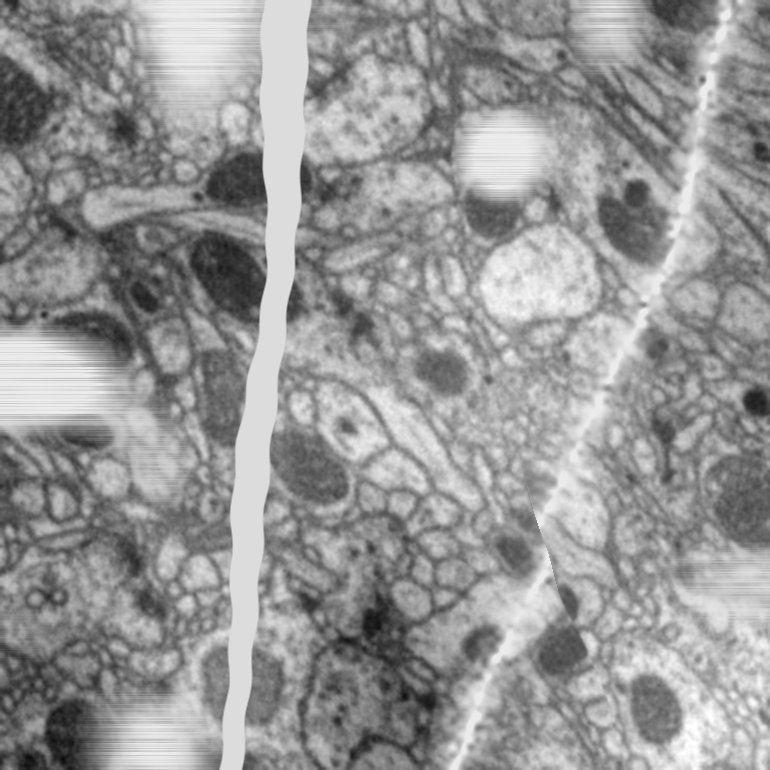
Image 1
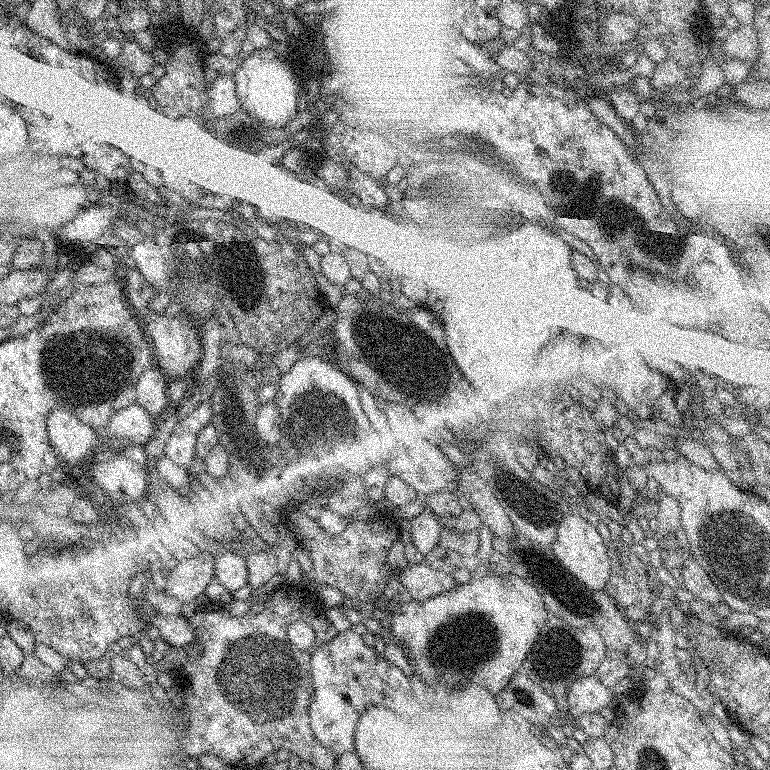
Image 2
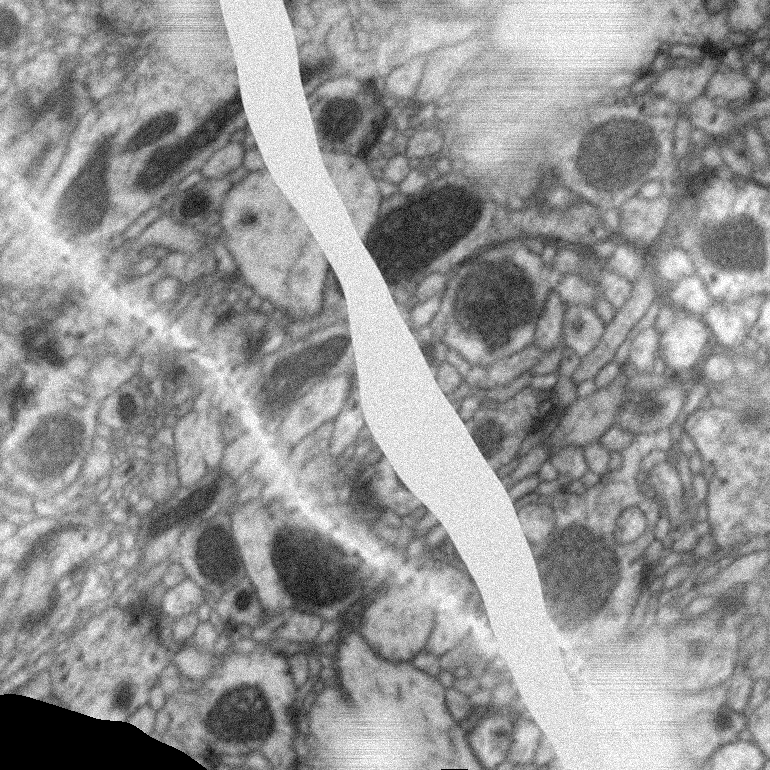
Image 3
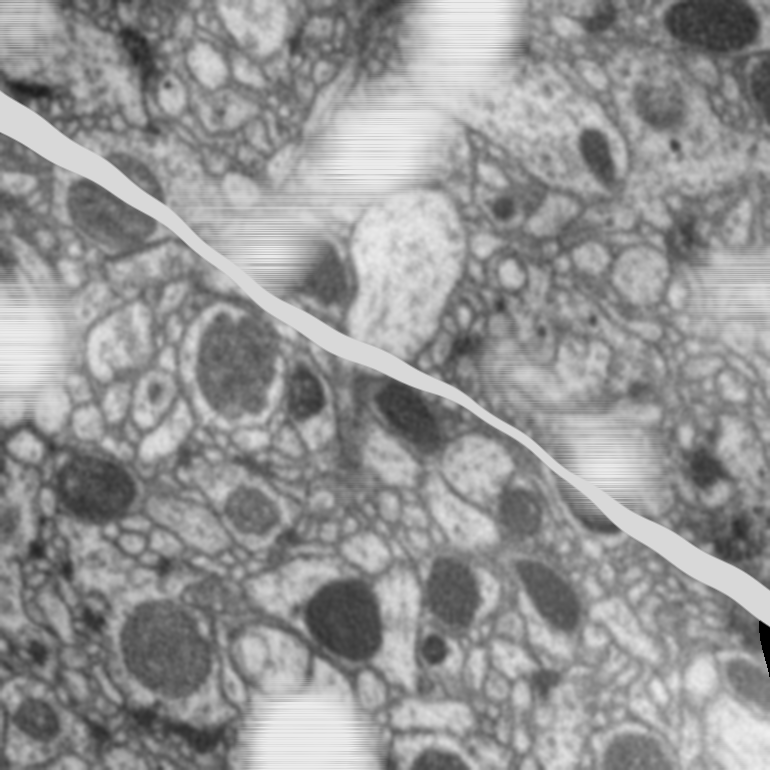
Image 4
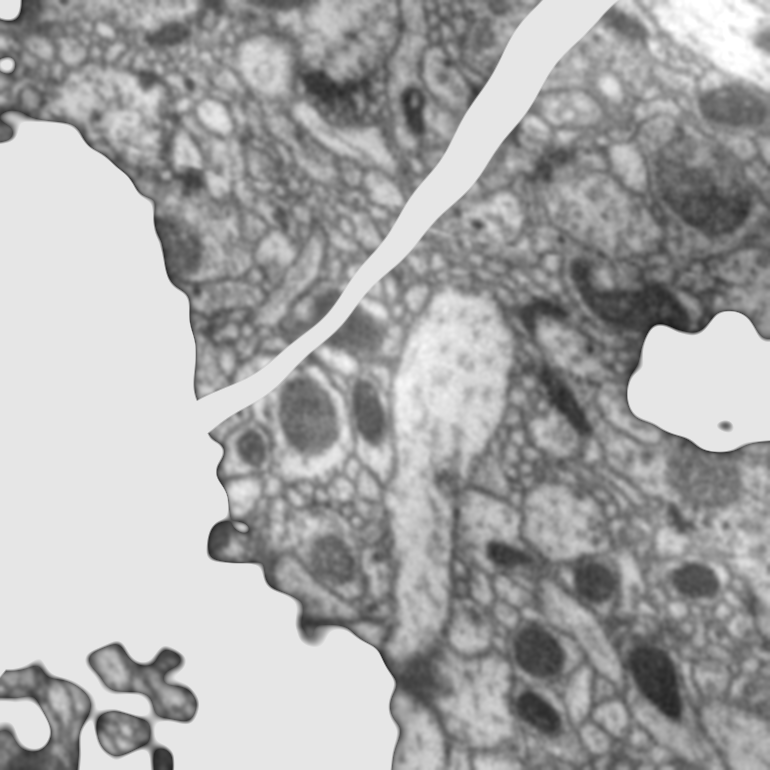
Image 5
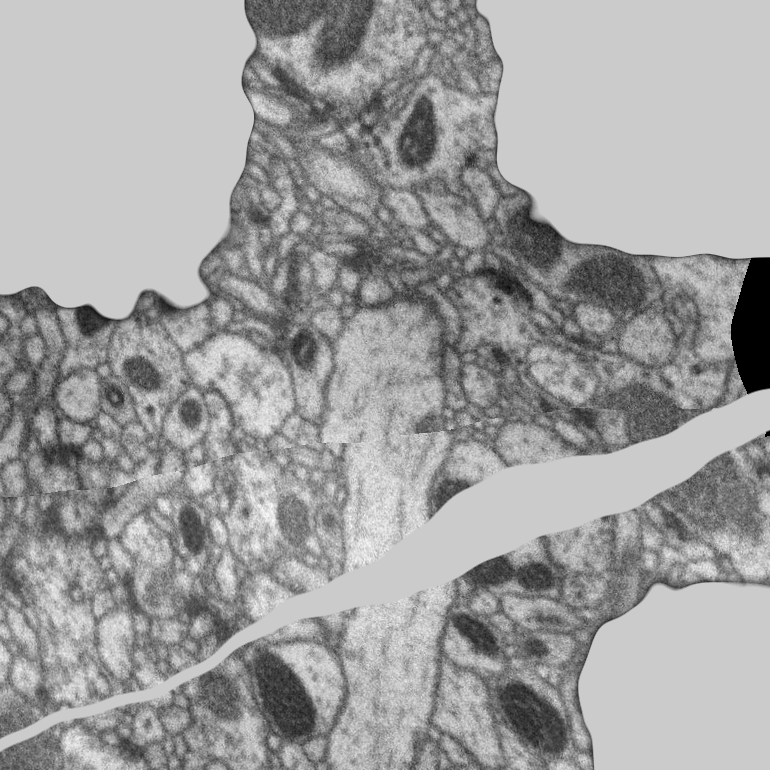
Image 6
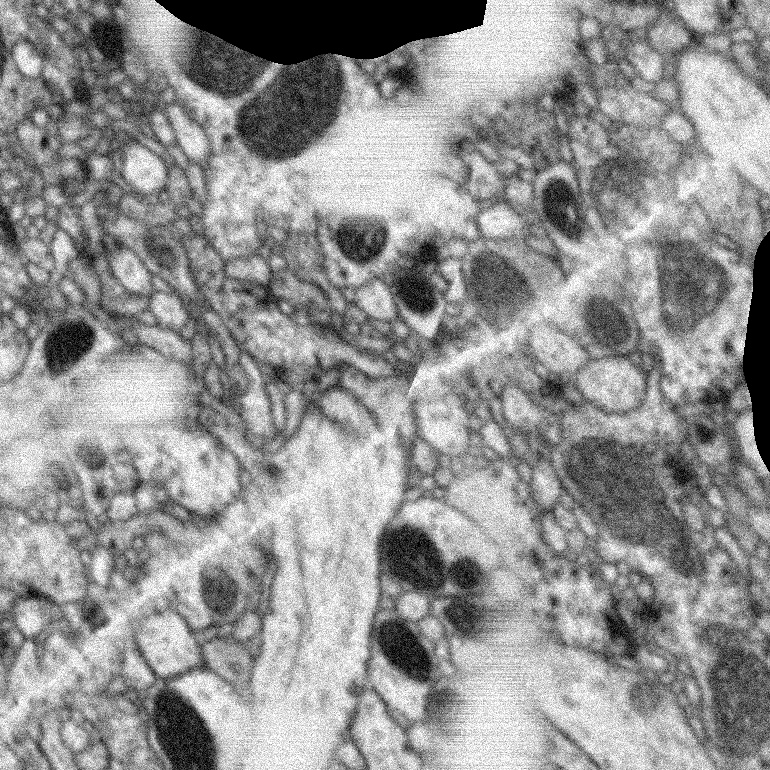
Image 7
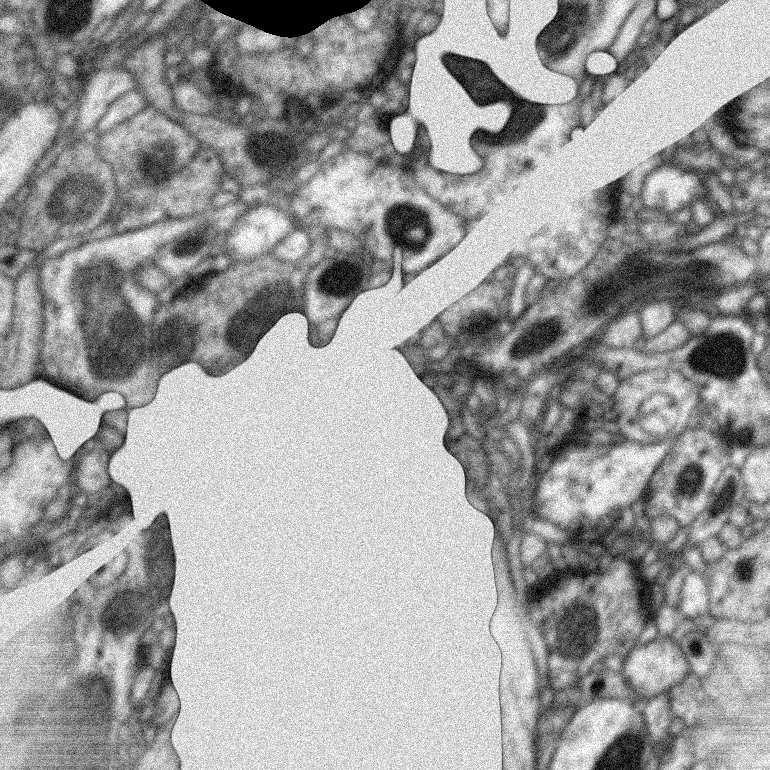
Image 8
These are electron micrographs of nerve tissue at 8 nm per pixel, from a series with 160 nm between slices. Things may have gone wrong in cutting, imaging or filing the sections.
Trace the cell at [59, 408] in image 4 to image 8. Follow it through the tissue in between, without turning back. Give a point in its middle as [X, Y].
[764, 473]

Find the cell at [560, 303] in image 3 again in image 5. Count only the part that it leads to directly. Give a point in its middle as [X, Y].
[236, 500]

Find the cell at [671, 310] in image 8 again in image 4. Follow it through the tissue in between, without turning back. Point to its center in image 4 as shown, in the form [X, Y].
[171, 97]

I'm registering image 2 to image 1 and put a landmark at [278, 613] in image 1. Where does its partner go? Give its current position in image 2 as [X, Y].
[288, 600]

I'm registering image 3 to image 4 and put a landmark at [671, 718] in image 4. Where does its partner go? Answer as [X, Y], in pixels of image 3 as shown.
[9, 683]

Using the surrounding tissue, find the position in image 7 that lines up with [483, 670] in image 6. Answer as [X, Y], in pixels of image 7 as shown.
[403, 676]

